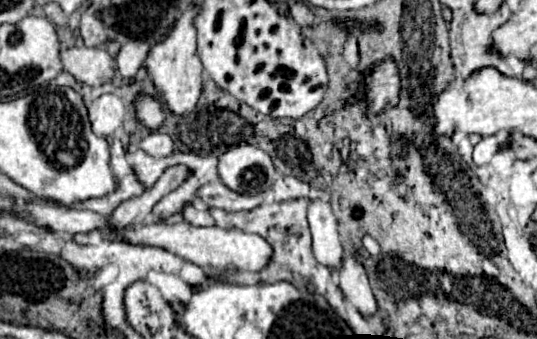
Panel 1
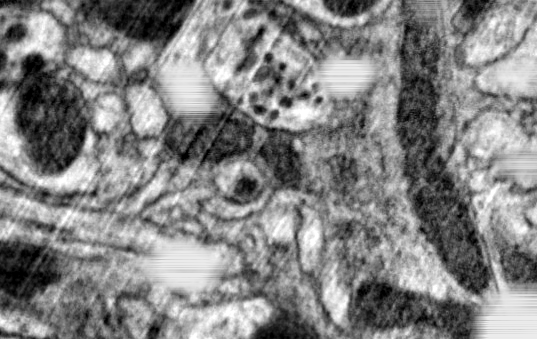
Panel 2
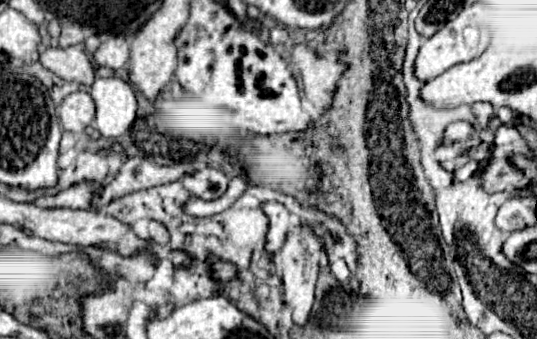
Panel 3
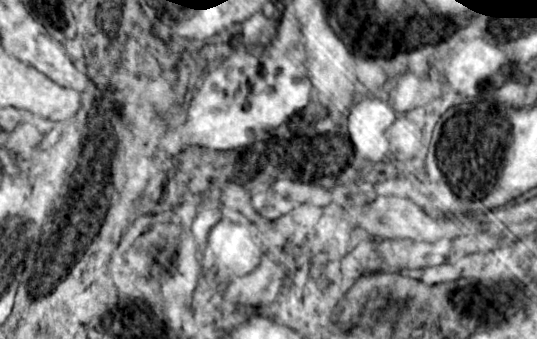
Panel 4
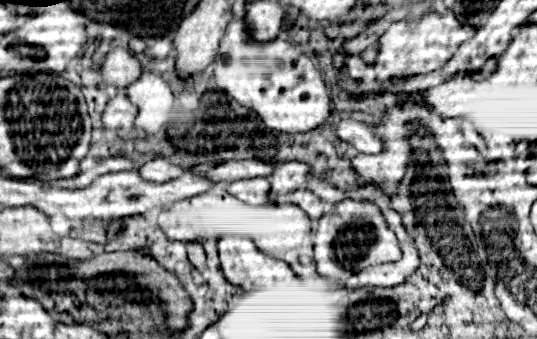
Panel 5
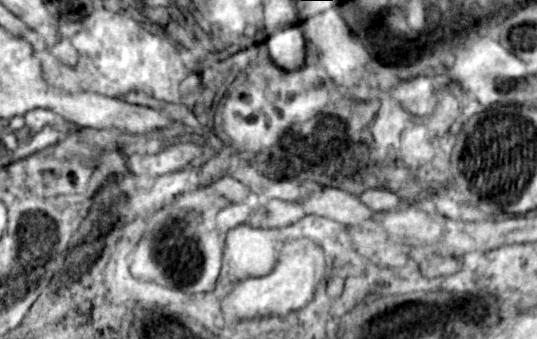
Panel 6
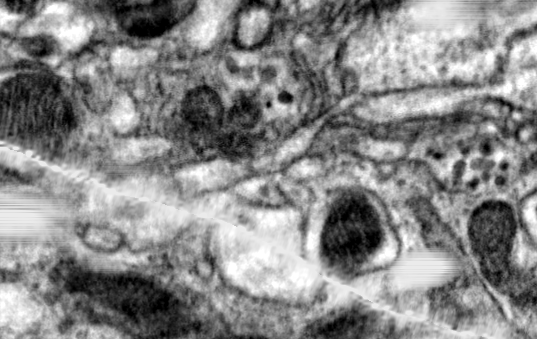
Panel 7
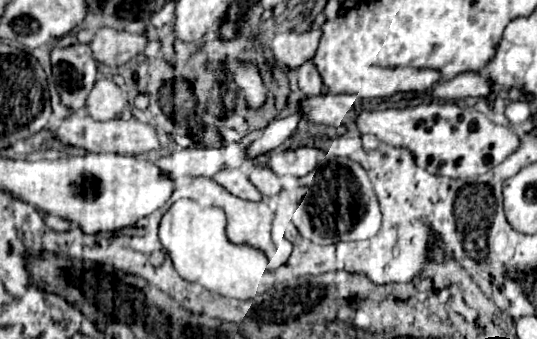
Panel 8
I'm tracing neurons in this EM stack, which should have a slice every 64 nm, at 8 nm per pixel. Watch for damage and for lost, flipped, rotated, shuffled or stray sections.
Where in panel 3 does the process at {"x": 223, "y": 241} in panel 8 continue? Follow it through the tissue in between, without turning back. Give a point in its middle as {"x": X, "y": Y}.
{"x": 221, "y": 271}

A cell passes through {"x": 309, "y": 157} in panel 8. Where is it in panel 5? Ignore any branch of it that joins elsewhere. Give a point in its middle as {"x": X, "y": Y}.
{"x": 287, "y": 178}

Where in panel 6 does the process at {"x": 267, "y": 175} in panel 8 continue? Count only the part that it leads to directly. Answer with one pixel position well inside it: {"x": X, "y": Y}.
{"x": 232, "y": 215}

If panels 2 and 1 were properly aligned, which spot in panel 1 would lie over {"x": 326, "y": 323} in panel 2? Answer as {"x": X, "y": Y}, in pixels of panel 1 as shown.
{"x": 346, "y": 306}

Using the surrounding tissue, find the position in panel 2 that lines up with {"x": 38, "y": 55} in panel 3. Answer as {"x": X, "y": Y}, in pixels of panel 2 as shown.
{"x": 71, "y": 58}

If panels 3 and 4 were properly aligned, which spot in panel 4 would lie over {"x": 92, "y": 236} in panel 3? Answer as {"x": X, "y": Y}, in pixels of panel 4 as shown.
{"x": 385, "y": 261}

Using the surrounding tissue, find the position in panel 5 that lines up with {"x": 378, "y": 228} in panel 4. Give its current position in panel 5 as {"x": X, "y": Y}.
{"x": 137, "y": 205}

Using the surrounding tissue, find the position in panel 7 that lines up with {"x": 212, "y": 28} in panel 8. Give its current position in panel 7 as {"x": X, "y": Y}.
{"x": 232, "y": 37}

